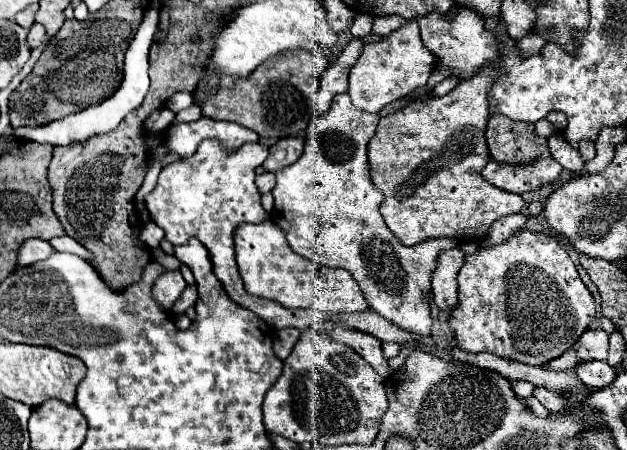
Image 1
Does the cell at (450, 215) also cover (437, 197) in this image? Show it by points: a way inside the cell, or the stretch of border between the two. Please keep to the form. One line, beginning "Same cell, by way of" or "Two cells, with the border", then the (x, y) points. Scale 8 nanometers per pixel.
Same cell, by way of (447, 202)

